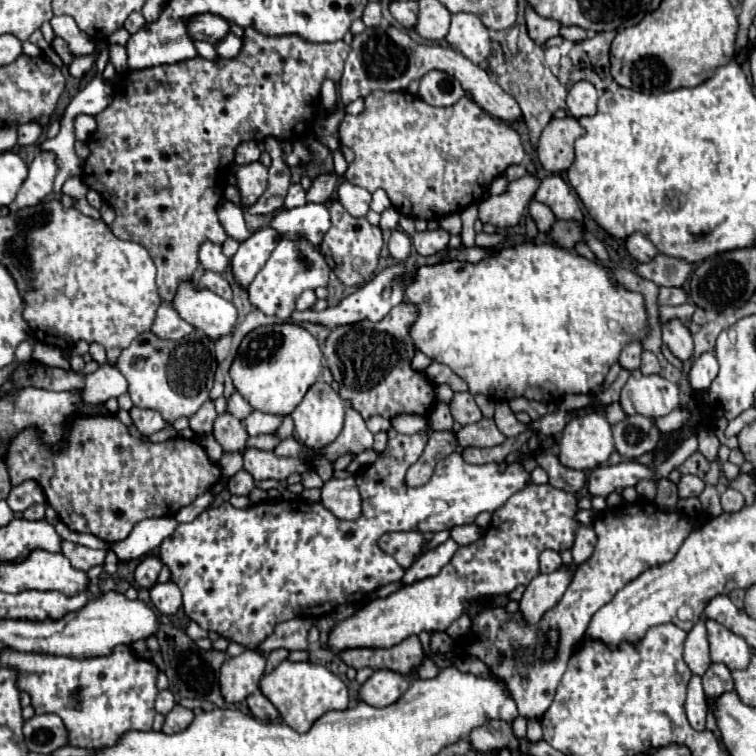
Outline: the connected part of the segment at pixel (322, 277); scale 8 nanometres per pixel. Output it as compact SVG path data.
M282 237L280 243L276 245L276 249L272 251L270 259L266 261L266 265L258 271L258 275L250 283L250 287L248 287L250 301L266 315L288 319L290 313L296 309L296 301L298 301L300 293L306 289L326 287L328 275L330 275L330 267L326 263L326 257L322 255L320 247L314 247L312 243L308 243L302 237L296 241Z

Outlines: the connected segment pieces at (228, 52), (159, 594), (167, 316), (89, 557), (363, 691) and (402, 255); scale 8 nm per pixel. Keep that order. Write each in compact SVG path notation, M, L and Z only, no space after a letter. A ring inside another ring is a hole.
M228 33L224 39L220 39L220 41L214 45L216 53L218 53L222 59L232 59L234 55L238 55L240 47L242 47L242 39L236 37L234 33Z
M172 581L158 583L150 591L150 597L152 597L154 607L164 615L174 615L182 607L182 593L180 593L178 585Z
M160 305L152 331L162 339L174 339L176 341L176 339L182 339L184 335L192 333L194 327L190 323L186 323L184 319L180 319L180 315L174 311L172 305L170 307Z
M62 541L62 555L64 555L74 567L78 567L78 569L82 569L82 571L88 571L88 569L94 567L94 565L104 565L106 553L108 553L108 549L94 551L94 549L88 549L88 547L70 543L70 541Z
M382 669L382 671L376 671L360 687L360 699L374 707L388 707L396 703L408 687L410 687L410 681L404 675Z
M400 229L392 232L388 242L388 250L392 258L405 261L409 257L412 247L412 240L407 233Z

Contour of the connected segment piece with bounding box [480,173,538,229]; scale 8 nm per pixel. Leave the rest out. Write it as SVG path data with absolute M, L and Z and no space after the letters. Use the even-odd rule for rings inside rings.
M524 175L518 181L512 181L502 195L490 195L480 203L480 221L490 223L496 229L514 227L528 205L528 201L536 195L538 179L534 175Z

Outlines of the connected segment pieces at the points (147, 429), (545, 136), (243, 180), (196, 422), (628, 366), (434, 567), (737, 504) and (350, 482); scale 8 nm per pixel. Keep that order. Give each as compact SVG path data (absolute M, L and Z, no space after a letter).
M132 407L130 409L130 417L136 425L136 429L142 433L142 435L152 435L160 429L164 429L164 419L162 415L158 415L158 411L152 411L152 409L140 409L140 407Z
M572 115L564 119L552 119L542 131L536 147L540 165L550 173L566 171L574 161L574 141L582 133L584 129Z
M256 161L250 165L234 165L234 173L238 177L238 191L240 191L240 205L248 207L254 205L260 195L266 189L266 179L268 179L268 169Z
M208 399L192 417L190 417L190 427L194 433L212 433L212 425L214 419L218 417L216 409L214 409L214 401Z
M628 343L622 349L620 355L620 367L626 371L638 371L640 369L640 353L642 353L642 345L640 343Z
M450 537L448 541L444 541L442 545L438 547L432 547L428 549L424 555L420 555L410 569L406 569L404 577L400 579L402 585L410 585L410 583L416 583L420 579L426 579L426 577L432 577L432 575L438 575L438 571L452 559L452 555L456 553L458 549L458 543Z
M726 487L722 493L720 493L720 503L722 503L722 509L732 513L732 511L740 511L744 507L744 497L736 491L736 489L730 489Z
M354 477L330 479L322 487L322 505L338 519L358 519L362 515L362 499Z

